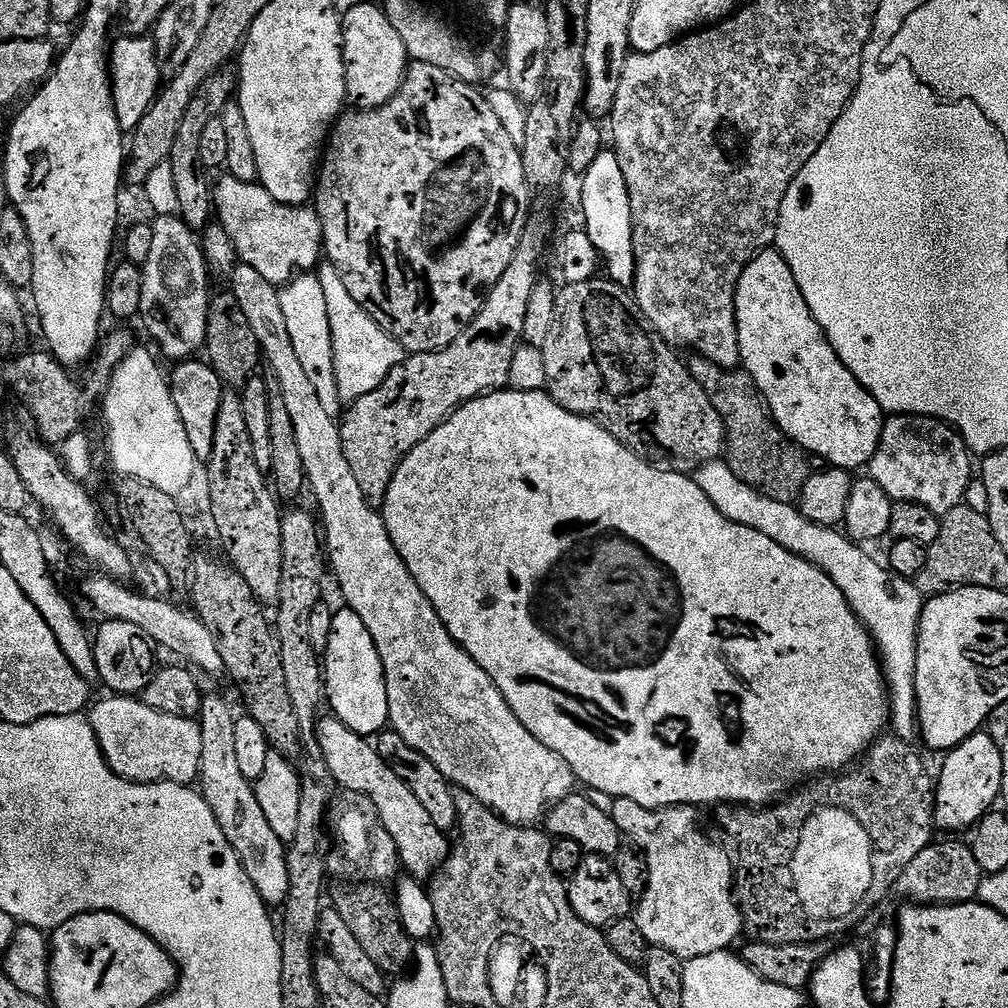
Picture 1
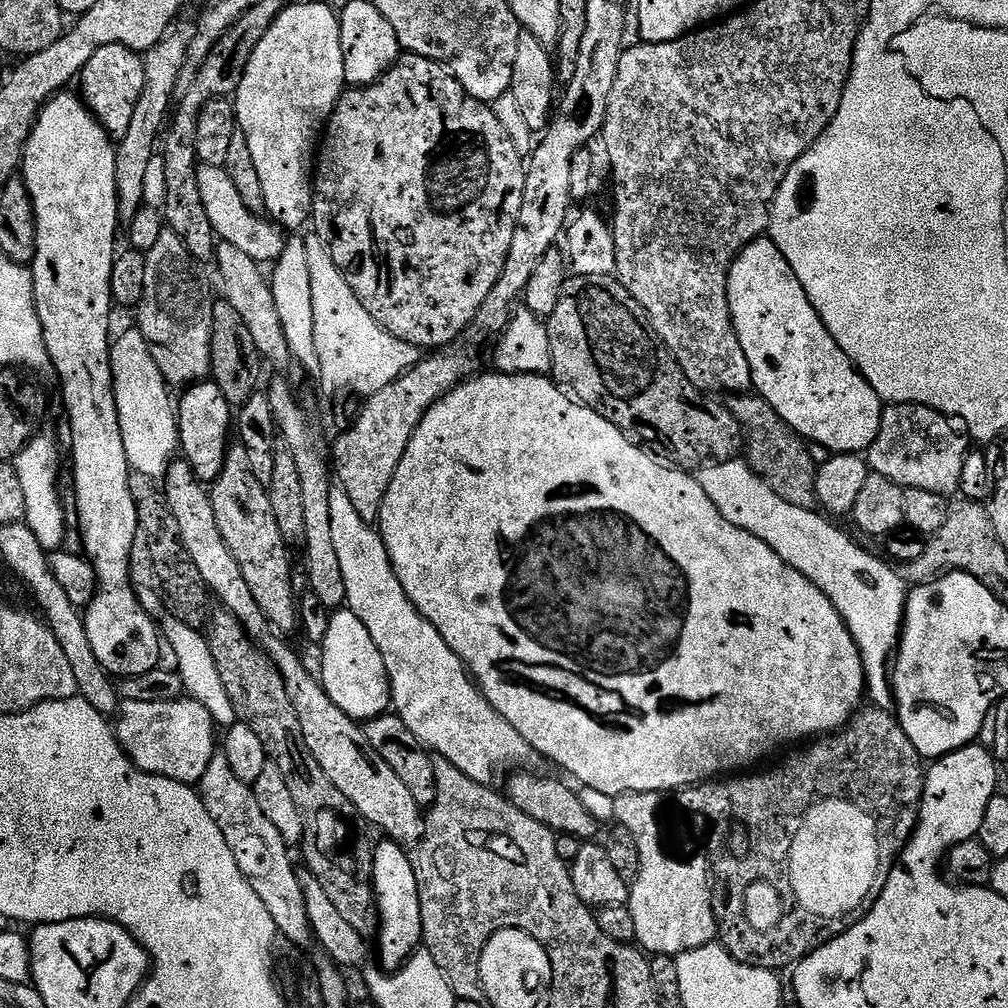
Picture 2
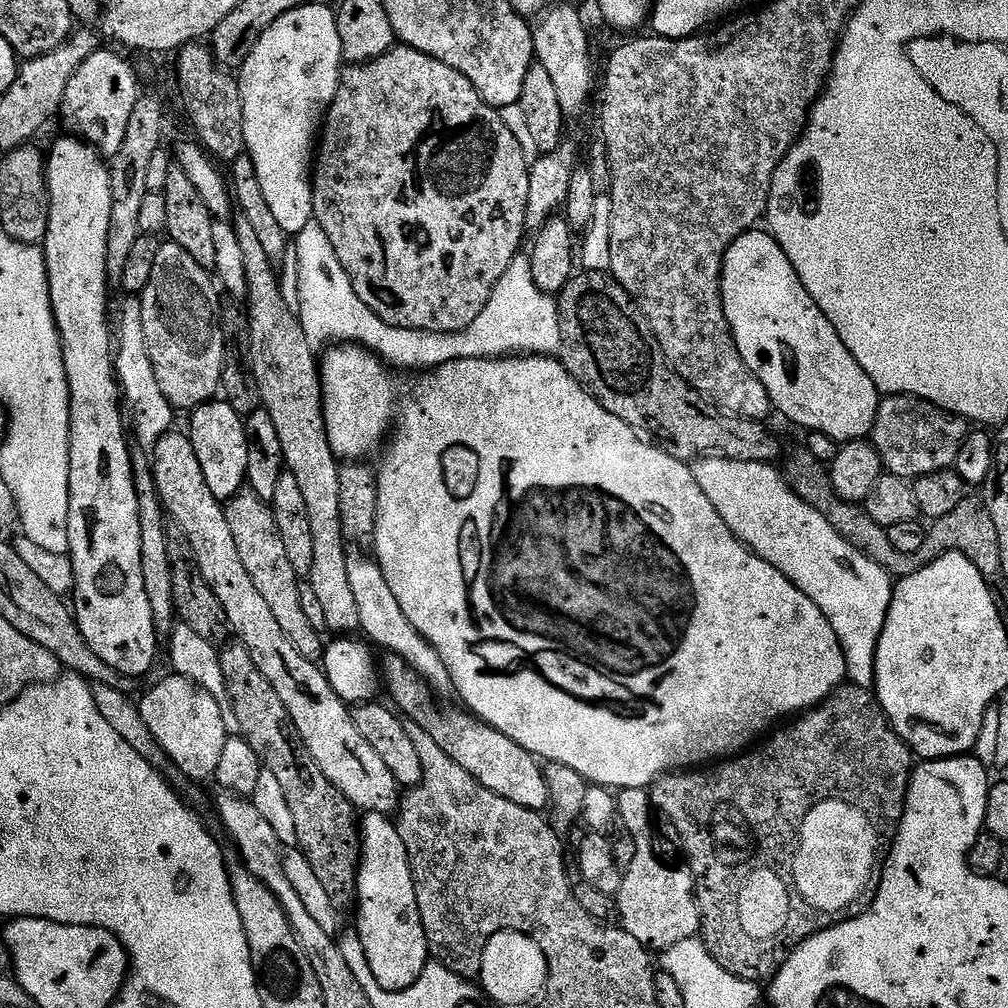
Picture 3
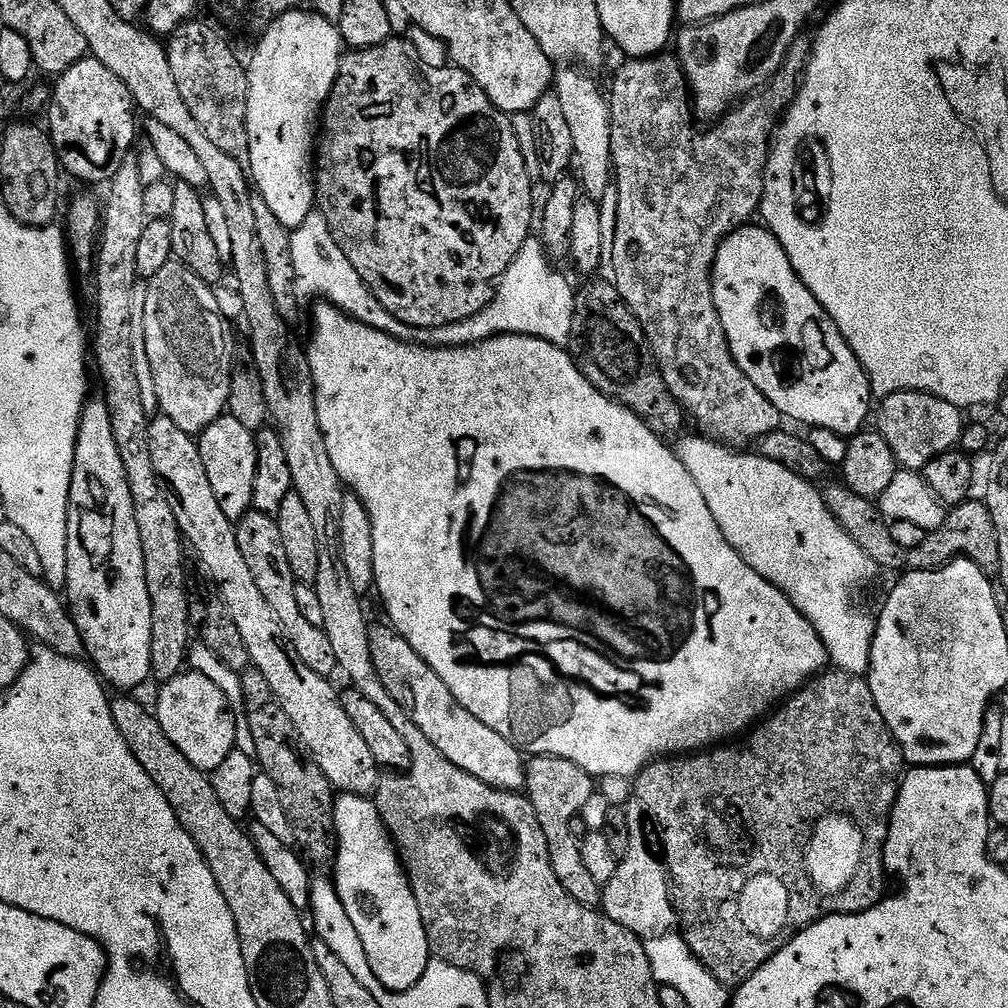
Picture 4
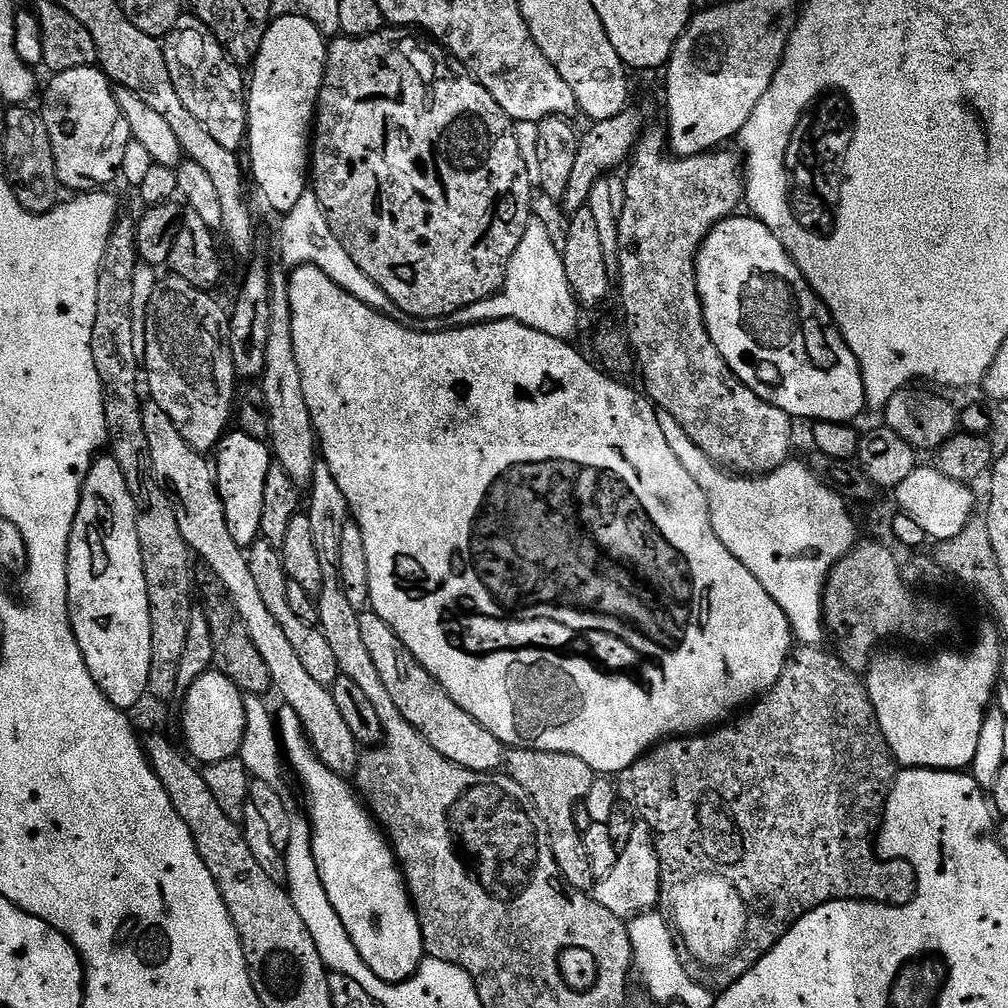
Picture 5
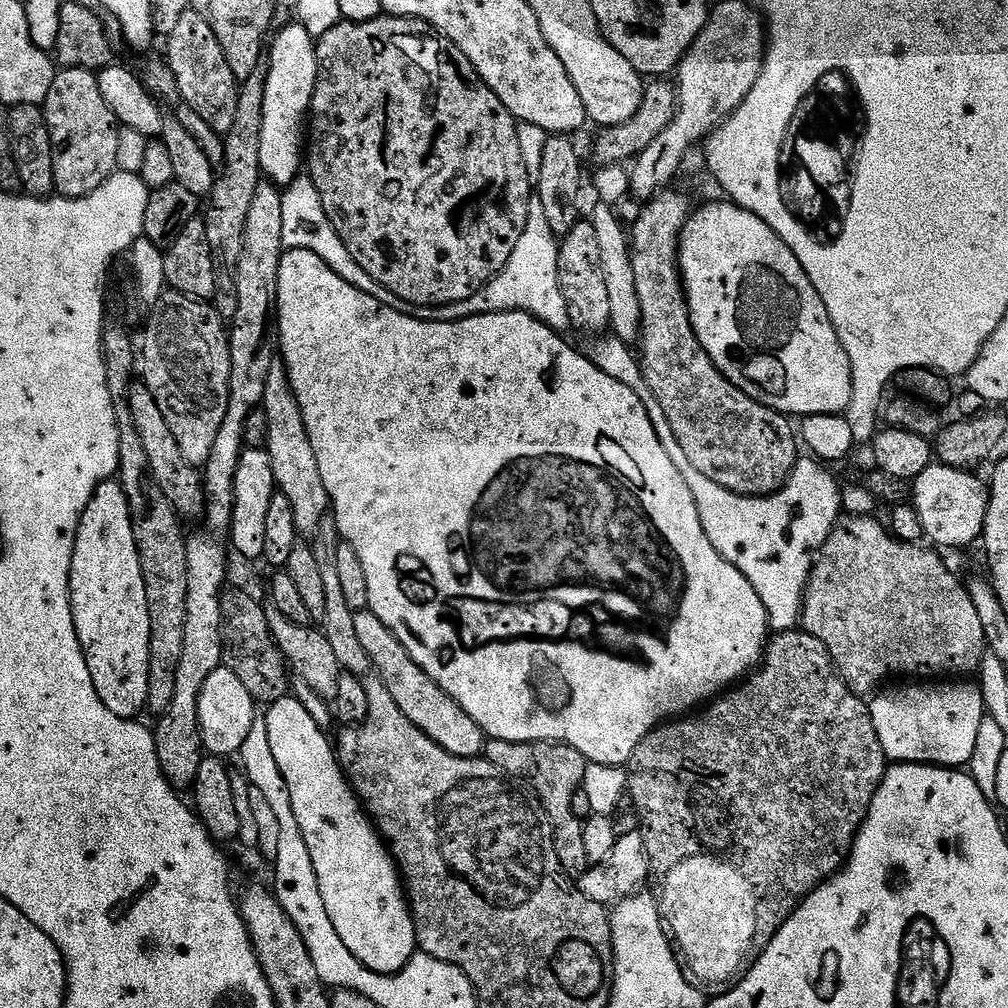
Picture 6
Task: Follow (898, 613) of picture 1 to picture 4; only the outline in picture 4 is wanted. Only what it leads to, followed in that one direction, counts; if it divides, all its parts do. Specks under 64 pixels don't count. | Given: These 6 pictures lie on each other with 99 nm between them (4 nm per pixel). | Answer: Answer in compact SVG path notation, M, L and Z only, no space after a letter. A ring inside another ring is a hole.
M703 434L695 435L681 435L679 437L679 439L681 438L680 445L675 445L674 451L682 462L682 466L686 466L686 470L694 478L694 482L698 482L698 490L702 490L702 498L706 498L706 506L710 506L710 514L714 514L714 522L718 522L718 526L722 530L726 542L730 542L730 546L734 546L734 550L738 550L741 558L754 570L758 570L758 574L762 574L762 578L766 578L771 584L778 586L778 590L782 590L786 594L786 598L790 598L790 602L794 602L794 606L814 626L814 630L818 630L818 634L828 651L831 663L839 671L849 672L855 676L867 677L868 667L870 666L872 639L876 637L876 622L873 613L868 613L856 601L856 591L872 576L874 565L871 558L859 548L858 544L854 542L854 538L846 530L840 528L840 524L836 521L834 514L827 508L826 502L821 496L821 489L815 483L804 480L798 474L794 474L788 470L786 466L770 461L759 454L753 454L753 456L735 456L737 453L731 447L723 446L720 441L711 439Z

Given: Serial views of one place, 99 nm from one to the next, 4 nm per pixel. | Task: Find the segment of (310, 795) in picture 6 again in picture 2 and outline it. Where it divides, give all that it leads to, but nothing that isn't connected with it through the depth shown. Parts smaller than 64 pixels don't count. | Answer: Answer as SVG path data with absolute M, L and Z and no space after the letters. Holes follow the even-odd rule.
M381 839L380 845L375 845L372 854L372 887L376 890L376 907L380 910L380 964L384 970L399 970L412 959L414 953L422 944L422 914L418 898L418 882L414 878L412 857L401 845L393 840Z

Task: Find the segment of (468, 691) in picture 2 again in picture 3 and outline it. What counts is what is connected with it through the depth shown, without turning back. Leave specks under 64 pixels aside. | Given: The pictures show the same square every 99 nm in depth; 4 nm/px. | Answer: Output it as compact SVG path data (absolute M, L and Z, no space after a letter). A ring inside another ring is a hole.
M356 554L348 557L350 586L358 606L360 632L368 635L367 639L376 648L377 646L385 648L383 650L385 653L400 656L405 660L427 682L433 693L441 694L440 692L448 691L451 693L454 688L452 676L446 670L438 650L434 650L434 646L430 646L430 642L426 642L426 638L422 638L422 634L418 634L418 630L414 630L414 626L410 624L410 618L406 618L406 614L402 614L402 606L398 606L398 598L394 598L394 594L390 590L390 582L386 582L380 565L369 557L368 560L366 557L356 556Z

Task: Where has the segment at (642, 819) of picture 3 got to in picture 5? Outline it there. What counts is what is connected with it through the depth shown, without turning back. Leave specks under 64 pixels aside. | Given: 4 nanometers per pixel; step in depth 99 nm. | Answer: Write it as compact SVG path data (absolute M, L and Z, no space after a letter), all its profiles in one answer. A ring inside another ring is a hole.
M643 822L634 826L634 834L630 834L630 842L619 849L614 870L610 874L599 877L590 895L598 902L598 906L606 906L610 914L621 918L631 918L641 912L653 911L660 903L660 855L656 853L656 841L651 828Z

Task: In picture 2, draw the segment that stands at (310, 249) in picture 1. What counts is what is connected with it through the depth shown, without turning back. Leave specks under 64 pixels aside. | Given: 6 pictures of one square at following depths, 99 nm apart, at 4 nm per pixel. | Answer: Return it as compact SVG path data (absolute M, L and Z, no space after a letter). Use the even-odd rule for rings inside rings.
M200 164L196 173L198 174L198 190L202 190L202 202L206 206L210 226L214 226L217 237L223 243L242 250L242 254L254 258L254 262L261 266L268 266L279 260L286 243L285 229L271 219L265 218L261 213L252 212L250 206L242 202L234 181L230 178L230 174L226 174L224 167Z

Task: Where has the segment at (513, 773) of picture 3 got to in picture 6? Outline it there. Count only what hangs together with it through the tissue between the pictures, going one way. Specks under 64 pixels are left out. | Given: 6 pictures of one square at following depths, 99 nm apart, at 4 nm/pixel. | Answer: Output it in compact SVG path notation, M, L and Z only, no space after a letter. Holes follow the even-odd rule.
M371 610L357 612L354 631L358 633L358 642L366 649L370 662L374 662L376 673L382 682L386 682L386 690L390 690L394 702L398 702L398 710L402 710L402 714L406 714L406 718L410 718L418 730L438 742L442 750L458 758L479 757L483 753L486 737L474 718L470 718L470 714L466 714L466 710L462 710L462 706L458 706L458 702L454 702L454 698L450 698L450 694L446 694L446 690L442 690L442 686L438 686L438 682L434 682L434 678L430 678L430 674L426 674L418 662L414 662L414 658L410 658L406 646L398 642L378 614Z

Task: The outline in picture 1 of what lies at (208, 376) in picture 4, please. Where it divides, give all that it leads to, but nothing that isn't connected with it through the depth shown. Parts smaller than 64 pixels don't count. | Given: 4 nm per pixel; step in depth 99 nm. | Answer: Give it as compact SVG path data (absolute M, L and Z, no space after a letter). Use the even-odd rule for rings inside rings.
M179 215L156 216L151 221L154 230L154 246L150 250L150 258L144 265L144 281L142 282L142 306L139 319L144 320L144 328L156 339L156 344L172 359L179 362L195 357L196 352L205 347L208 342L208 280L210 269L208 259L204 256L204 249L197 233L186 226L186 222Z

